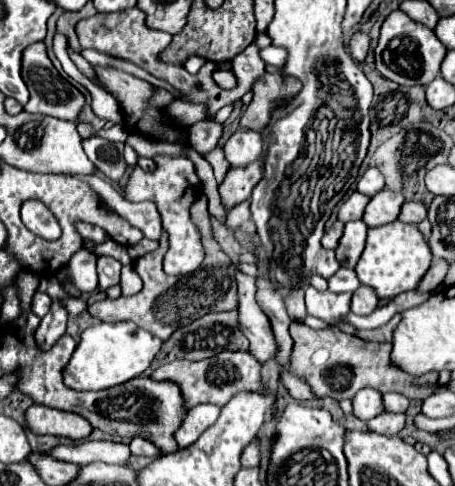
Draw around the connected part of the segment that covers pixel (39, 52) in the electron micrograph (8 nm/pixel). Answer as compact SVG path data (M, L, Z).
M33 43L23 53L23 79L25 79L25 83L29 87L29 93L31 93L29 103L25 105L25 111L51 115L55 119L67 119L67 121L77 121L79 119L87 99L79 89L75 89L69 81L65 81L59 75L59 71L53 67L51 59L47 57L45 43Z

